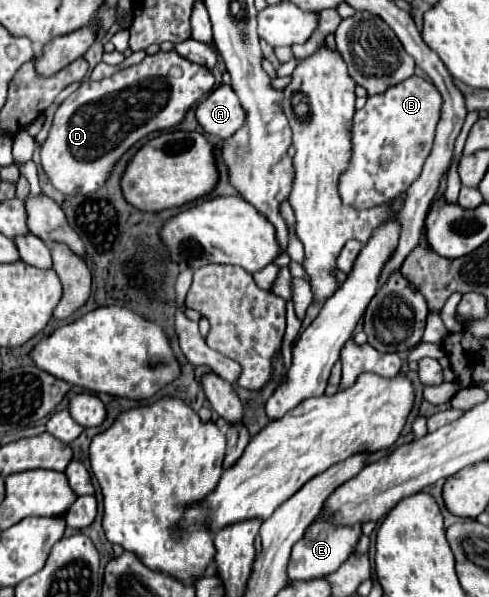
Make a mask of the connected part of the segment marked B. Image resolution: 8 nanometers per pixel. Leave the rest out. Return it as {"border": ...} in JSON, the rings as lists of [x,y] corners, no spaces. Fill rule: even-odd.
{"border":[[[417,75],[389,87],[385,93],[367,97],[367,105],[355,111],[351,119],[351,159],[345,173],[339,177],[339,195],[343,203],[351,205],[353,209],[371,209],[409,189],[409,185],[417,179],[417,173],[421,173],[421,165],[429,155],[429,145],[433,145],[439,113],[441,93],[437,93],[437,87],[429,79]]]}

